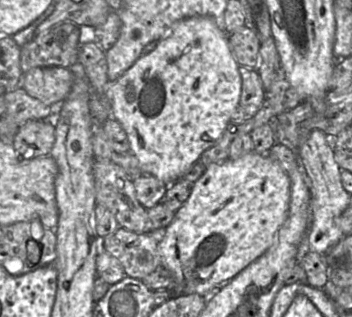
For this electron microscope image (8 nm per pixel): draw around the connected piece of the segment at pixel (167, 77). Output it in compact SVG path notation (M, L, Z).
M207 16L186 18L177 22L171 31L161 39L156 48L148 55L140 58L117 80L110 81L105 86L105 95L110 102L111 115L122 126L127 134L130 152L137 158L143 175L152 175L166 185L181 179L189 168L200 159L202 153L214 146L227 129L230 118L239 106L242 81L239 73L239 64L235 60L229 45L228 34L217 27L215 22Z

